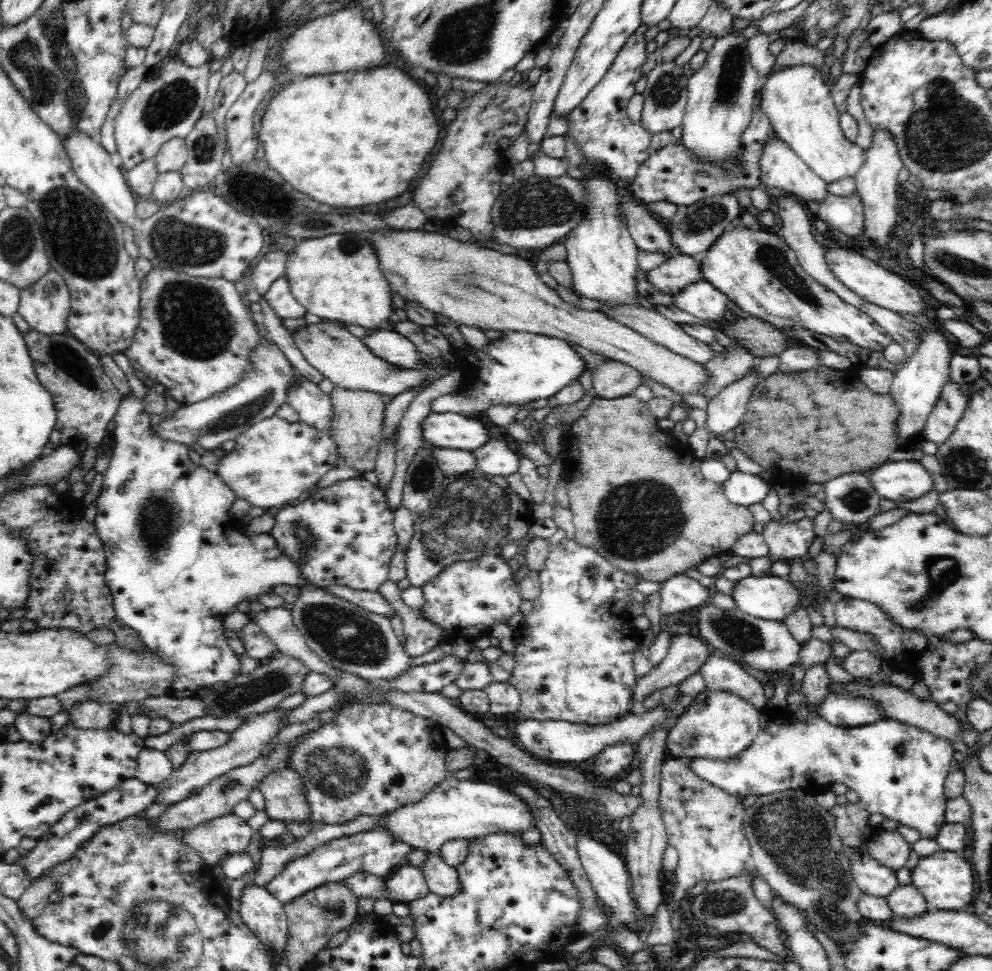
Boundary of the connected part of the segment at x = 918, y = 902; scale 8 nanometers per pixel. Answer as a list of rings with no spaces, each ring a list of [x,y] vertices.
[[[912,884],[899,885],[892,892],[888,892],[886,903],[890,907],[894,916],[910,918],[910,916],[920,916],[926,912],[926,901],[924,895]]]

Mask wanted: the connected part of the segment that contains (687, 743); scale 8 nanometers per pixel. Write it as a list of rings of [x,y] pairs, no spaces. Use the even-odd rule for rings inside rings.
[[[706,689],[695,697],[685,697],[687,707],[667,736],[667,755],[714,761],[733,759],[754,742],[760,732],[760,711],[730,692]]]

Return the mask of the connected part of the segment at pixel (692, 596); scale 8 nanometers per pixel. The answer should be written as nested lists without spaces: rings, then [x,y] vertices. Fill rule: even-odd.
[[[686,574],[670,576],[660,583],[658,592],[662,597],[659,604],[661,615],[696,610],[710,601],[708,588]]]

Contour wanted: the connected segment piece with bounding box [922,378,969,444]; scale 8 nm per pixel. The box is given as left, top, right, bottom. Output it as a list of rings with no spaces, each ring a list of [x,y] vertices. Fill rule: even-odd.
[[[948,378],[940,390],[940,396],[938,396],[934,408],[928,414],[922,432],[924,439],[936,444],[944,442],[954,432],[956,422],[962,418],[968,401],[962,384]]]

